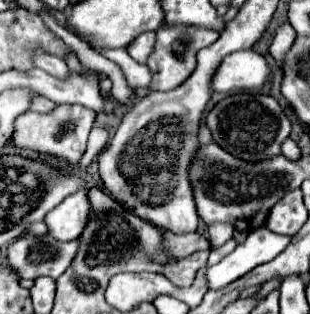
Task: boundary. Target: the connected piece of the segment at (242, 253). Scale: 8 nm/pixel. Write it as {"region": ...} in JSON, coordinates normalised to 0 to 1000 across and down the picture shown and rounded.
{"region":[[[852,720],[806,739],[800,758],[781,777],[768,777],[748,809],[735,809],[723,828],[665,860],[671,924],[716,924],[742,898],[787,879],[819,847],[877,828],[929,777],[935,777],[929,752],[897,752]]]}

